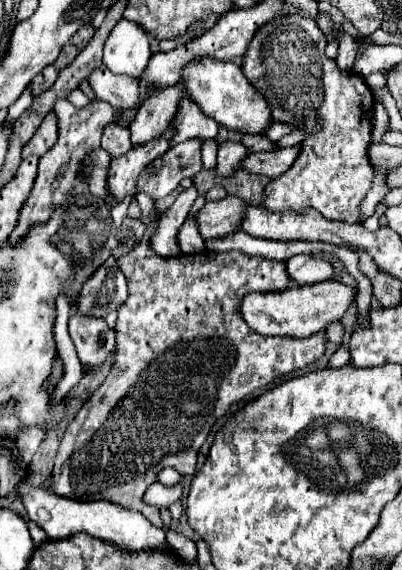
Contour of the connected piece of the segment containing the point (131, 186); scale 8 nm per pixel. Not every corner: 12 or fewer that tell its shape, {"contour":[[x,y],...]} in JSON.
{"contour":[[172,128],[112,158],[106,188],[114,204],[136,196],[140,170],[168,150]]}

